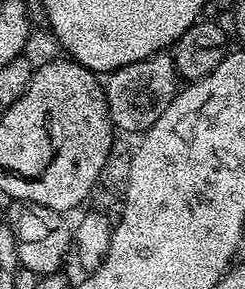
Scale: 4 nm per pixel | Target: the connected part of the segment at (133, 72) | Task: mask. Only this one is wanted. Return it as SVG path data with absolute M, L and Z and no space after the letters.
M164 51L143 58L139 62L131 62L127 66L117 68L114 72L108 73L104 77L103 87L105 101L109 107L109 116L113 119L114 129L121 131L122 128L125 132L144 134L151 126L155 126L155 122L159 122L159 114L163 114L163 110L167 110L167 106L171 106L171 102L179 91L179 77L172 55L168 51Z

